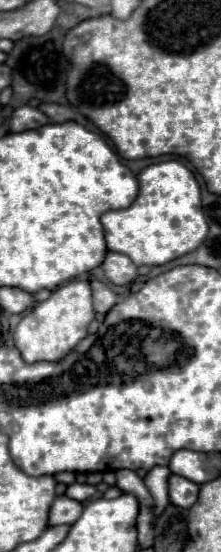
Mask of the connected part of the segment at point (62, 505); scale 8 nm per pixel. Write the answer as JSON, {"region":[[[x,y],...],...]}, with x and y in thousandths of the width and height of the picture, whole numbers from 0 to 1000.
{"region":[[[299,897],[281,900],[253,900],[235,918],[226,918],[226,940],[217,940],[217,951],[226,955],[253,955],[253,951],[326,951],[371,929],[371,911],[362,908],[335,908]]]}

